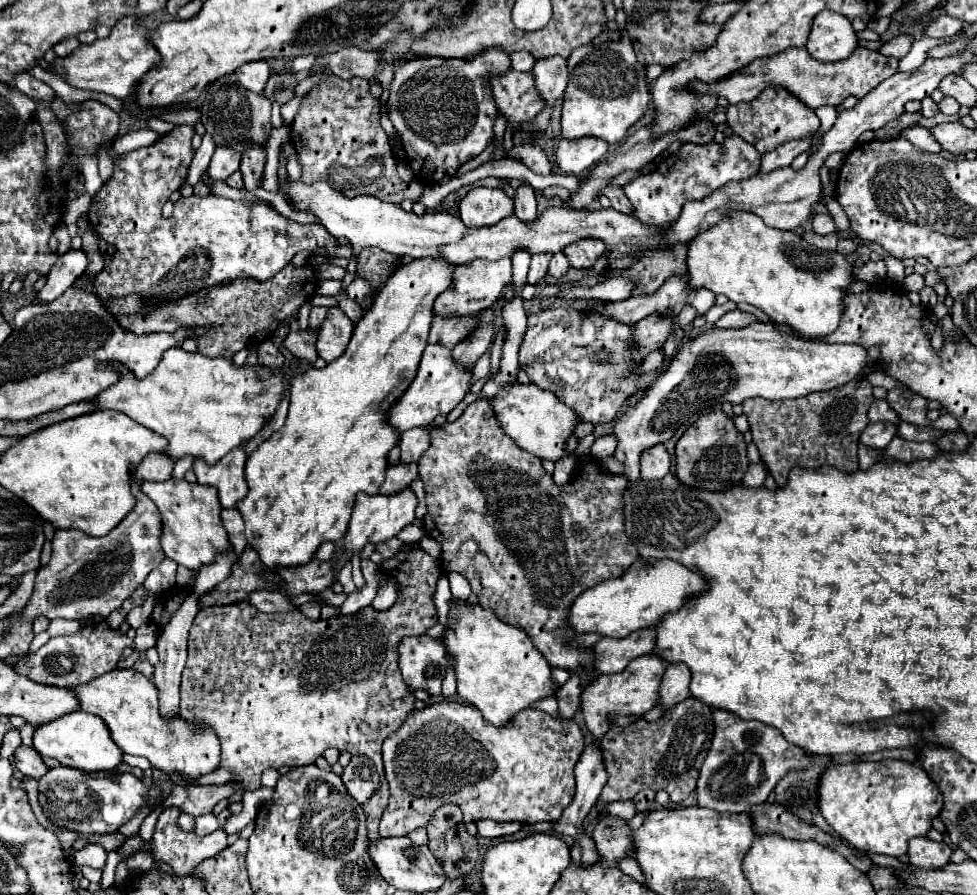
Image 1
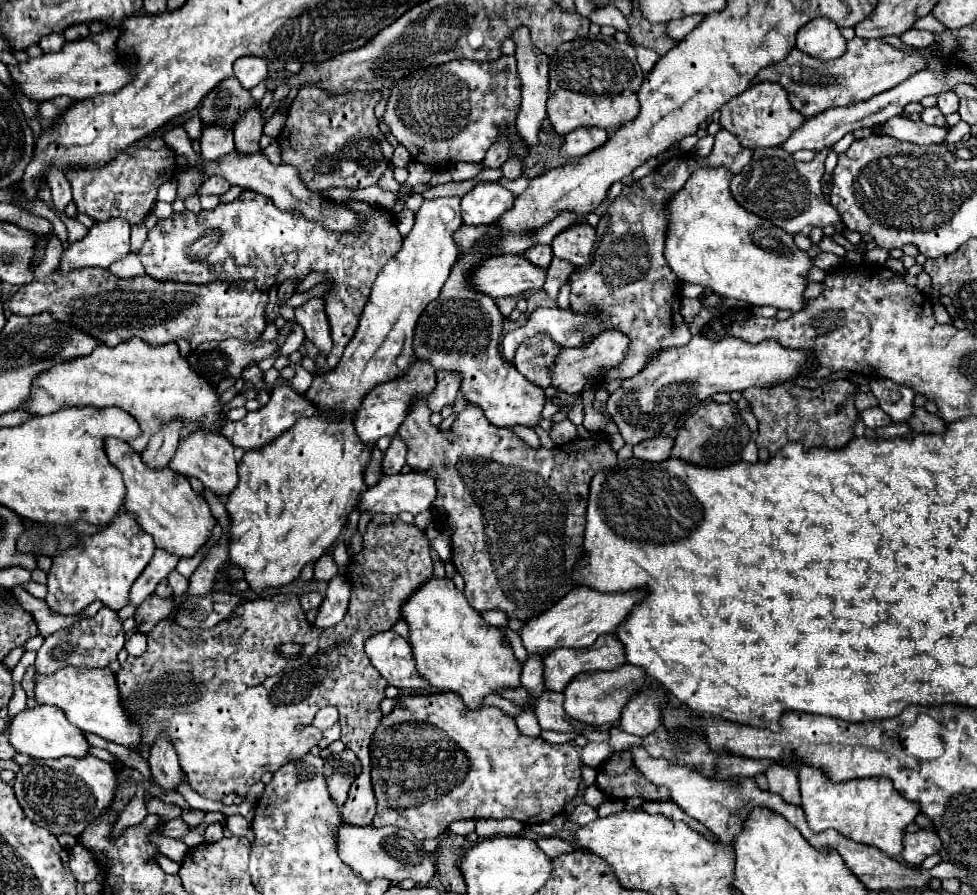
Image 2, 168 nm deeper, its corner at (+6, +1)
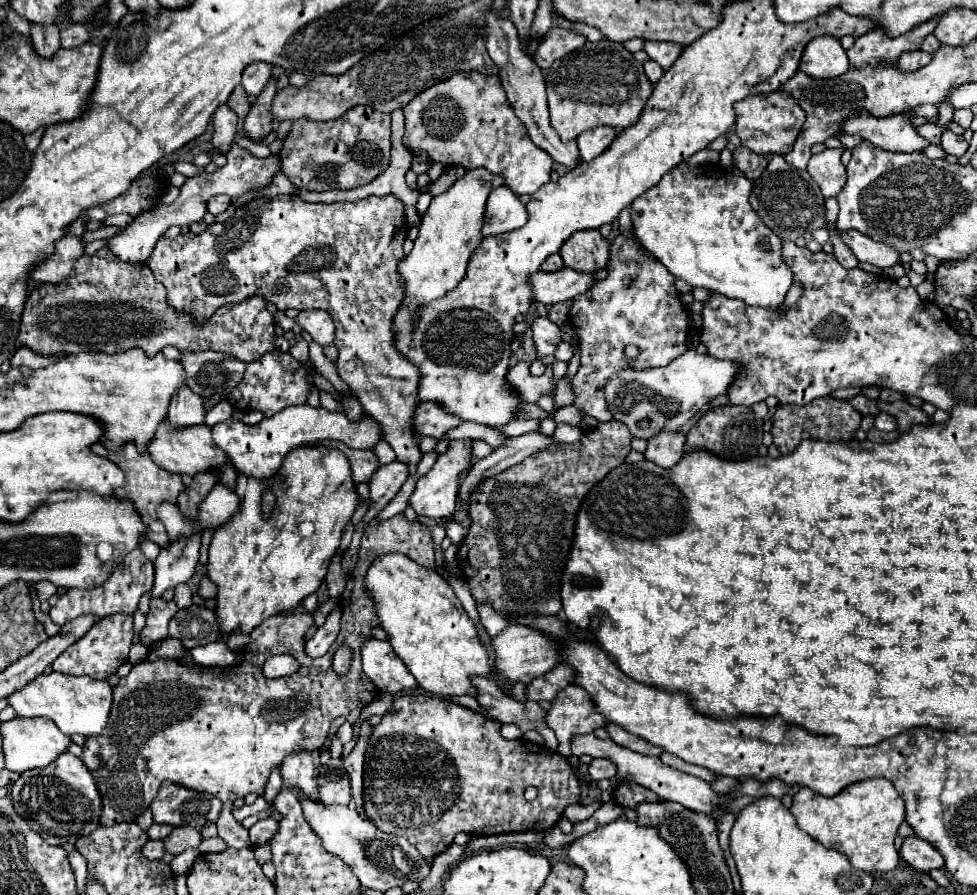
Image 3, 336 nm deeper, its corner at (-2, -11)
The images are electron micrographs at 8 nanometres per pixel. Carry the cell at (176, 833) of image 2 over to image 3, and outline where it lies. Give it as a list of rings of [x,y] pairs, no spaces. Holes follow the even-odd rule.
[[[148,840],[142,848],[142,854],[148,860],[160,860],[164,856],[164,840]]]

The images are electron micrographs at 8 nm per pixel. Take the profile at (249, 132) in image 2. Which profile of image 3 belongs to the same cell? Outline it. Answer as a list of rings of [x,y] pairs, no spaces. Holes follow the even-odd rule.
[[[272,78],[268,82],[268,88],[256,98],[256,104],[252,104],[252,112],[244,118],[244,134],[246,138],[254,142],[262,142],[272,132],[272,100],[276,96],[276,80]]]

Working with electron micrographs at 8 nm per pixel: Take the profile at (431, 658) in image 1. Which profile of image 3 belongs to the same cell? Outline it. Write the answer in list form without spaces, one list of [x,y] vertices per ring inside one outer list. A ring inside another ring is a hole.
[[[370,640],[364,644],[362,664],[364,674],[376,684],[380,692],[396,696],[398,692],[406,692],[416,686],[414,676],[386,640]]]

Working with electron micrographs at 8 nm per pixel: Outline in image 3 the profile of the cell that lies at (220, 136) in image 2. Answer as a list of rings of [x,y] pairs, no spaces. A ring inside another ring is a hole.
[[[224,104],[214,112],[212,118],[214,134],[212,134],[212,146],[220,154],[228,154],[236,136],[238,136],[238,116]]]

